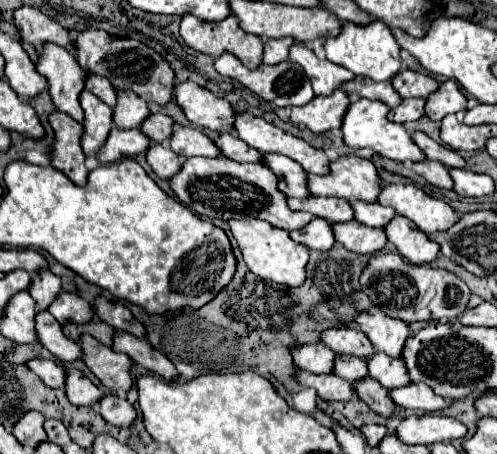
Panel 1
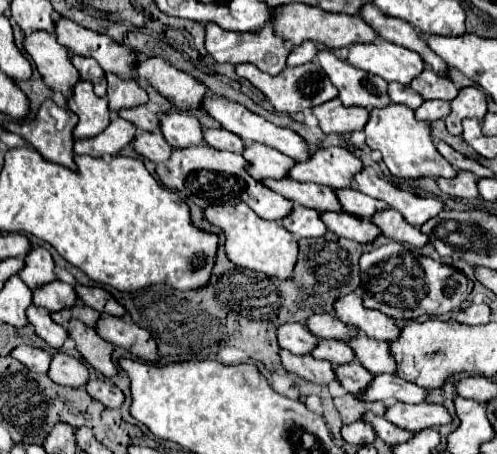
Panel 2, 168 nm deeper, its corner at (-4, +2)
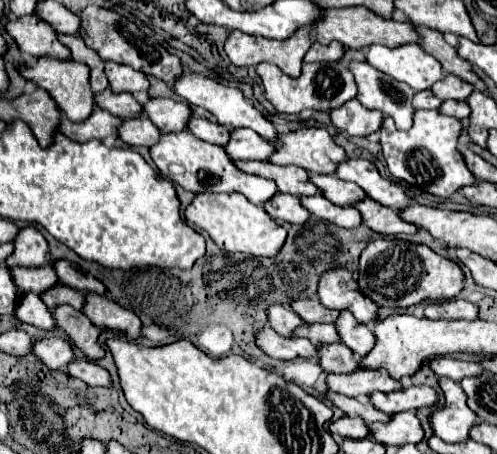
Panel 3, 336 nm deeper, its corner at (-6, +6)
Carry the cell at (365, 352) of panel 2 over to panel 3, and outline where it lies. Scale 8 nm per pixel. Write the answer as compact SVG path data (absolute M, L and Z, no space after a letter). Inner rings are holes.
M342 310L338 320L334 322L338 334L340 334L340 340L354 352L354 354L368 354L368 350L372 350L376 338L372 334L372 330L366 326L366 324L360 324L352 312L348 310Z

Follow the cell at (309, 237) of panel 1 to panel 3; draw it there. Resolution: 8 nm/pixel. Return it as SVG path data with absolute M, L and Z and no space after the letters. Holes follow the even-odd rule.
M276 192L274 198L266 200L262 204L262 208L274 218L274 220L280 220L280 222L290 222L290 224L304 224L310 214L308 210L304 210L304 206L300 206L300 200L292 194L282 194L282 192Z

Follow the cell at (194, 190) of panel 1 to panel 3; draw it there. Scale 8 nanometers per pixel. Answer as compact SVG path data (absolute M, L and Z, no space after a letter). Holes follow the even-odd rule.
M188 130L162 134L160 140L150 146L150 156L164 178L178 182L184 190L190 190L194 194L198 192L240 192L250 202L262 204L268 198L276 194L276 184L266 178L258 178L254 174L244 174L242 170L236 170L228 154L222 150L222 146L208 144L196 136L192 136Z

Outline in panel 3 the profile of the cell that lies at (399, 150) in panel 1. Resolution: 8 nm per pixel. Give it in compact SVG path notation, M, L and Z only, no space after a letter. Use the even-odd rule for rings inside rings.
M418 110L414 126L410 130L398 130L392 118L384 120L380 130L380 144L394 178L406 180L408 184L448 200L456 190L476 184L476 176L464 166L464 156L458 150L458 138L462 134L462 124L456 118L444 116L438 110Z

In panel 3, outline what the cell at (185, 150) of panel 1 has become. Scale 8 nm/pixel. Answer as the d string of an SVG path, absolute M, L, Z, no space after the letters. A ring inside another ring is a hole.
M150 98L142 108L146 110L146 116L162 132L180 132L180 130L186 130L188 118L192 114L188 104L176 102L176 100L170 100L170 98Z

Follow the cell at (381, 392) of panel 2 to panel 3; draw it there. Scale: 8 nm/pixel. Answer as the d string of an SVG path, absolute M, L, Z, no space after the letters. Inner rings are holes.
M358 368L350 374L328 374L326 384L330 390L352 398L360 394L370 394L372 390L392 392L402 388L400 382L388 378L386 370L368 370L368 368Z

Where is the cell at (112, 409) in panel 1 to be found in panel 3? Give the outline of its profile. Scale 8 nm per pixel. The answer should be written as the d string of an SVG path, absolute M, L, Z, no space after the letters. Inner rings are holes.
M72 360L68 364L68 374L84 380L88 386L110 386L110 374L90 360Z

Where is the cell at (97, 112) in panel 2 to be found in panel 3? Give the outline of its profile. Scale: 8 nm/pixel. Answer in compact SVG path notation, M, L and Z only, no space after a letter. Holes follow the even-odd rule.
M42 56L42 58L36 58L34 66L28 66L26 62L18 62L14 64L18 68L18 72L34 82L38 88L46 90L52 100L56 102L58 110L68 116L72 122L80 122L84 118L88 118L88 114L92 114L92 108L94 108L94 94L88 86L88 66L84 66L82 62L76 62L70 58L70 62L66 60L56 60L56 58L48 58L48 56Z

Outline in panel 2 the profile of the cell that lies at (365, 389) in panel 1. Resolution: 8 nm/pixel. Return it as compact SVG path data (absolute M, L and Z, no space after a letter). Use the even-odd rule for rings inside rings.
M354 362L350 366L336 366L334 370L336 370L338 380L344 386L344 390L348 390L354 396L364 394L368 390L370 382L374 380L374 374L370 374L360 362Z

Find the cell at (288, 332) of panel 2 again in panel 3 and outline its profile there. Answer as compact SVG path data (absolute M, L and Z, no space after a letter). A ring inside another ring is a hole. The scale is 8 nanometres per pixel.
M272 304L272 306L268 306L268 324L270 324L278 334L288 336L288 334L292 334L292 330L294 330L296 326L302 324L302 320L300 320L300 316L296 316L296 314L292 312L290 306Z

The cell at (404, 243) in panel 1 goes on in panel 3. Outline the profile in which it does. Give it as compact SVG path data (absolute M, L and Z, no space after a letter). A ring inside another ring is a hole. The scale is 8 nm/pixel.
M372 198L354 202L354 208L362 214L364 224L378 234L394 236L394 234L414 234L418 230L416 226L404 222L394 210L388 210L378 202L372 202Z

